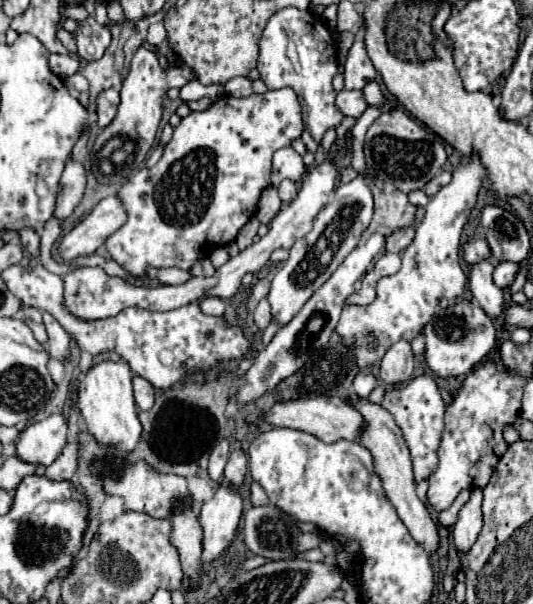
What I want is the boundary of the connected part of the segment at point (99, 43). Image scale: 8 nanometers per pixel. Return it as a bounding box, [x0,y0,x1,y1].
[75,17,111,61]

